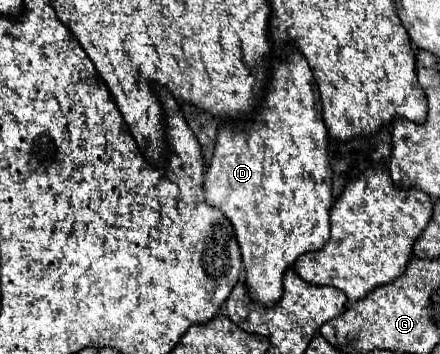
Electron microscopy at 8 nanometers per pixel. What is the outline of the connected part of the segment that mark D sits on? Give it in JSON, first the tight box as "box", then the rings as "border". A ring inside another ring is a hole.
{"box":[204,48,332,308],"border":[[[286,48],[284,58],[272,60],[272,76],[264,102],[244,124],[224,124],[218,132],[214,156],[204,180],[206,200],[218,208],[234,226],[242,250],[246,290],[256,304],[272,308],[282,298],[284,272],[306,252],[318,250],[330,238],[332,168],[328,162],[328,132],[322,120],[318,84],[296,48]]]}

